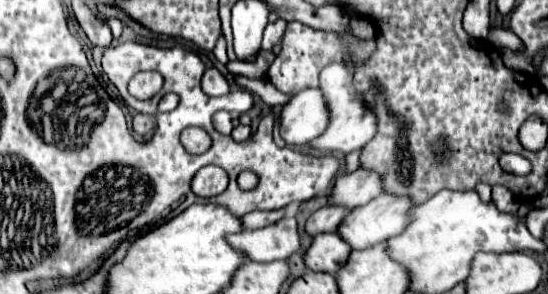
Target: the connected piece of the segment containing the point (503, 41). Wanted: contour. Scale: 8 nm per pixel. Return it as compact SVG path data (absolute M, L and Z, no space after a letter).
M491 28L488 40L500 49L507 48L512 51L517 51L522 45L521 39L516 34L500 28Z

